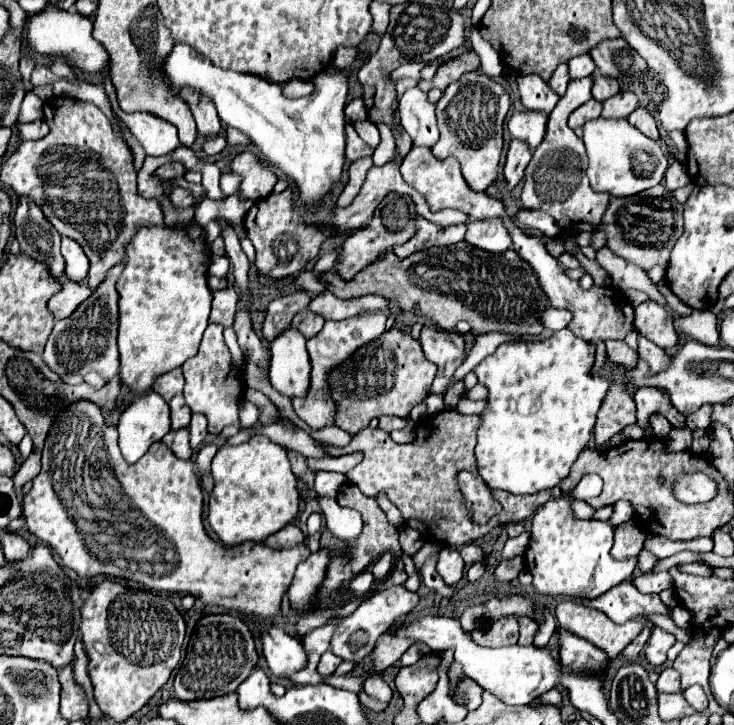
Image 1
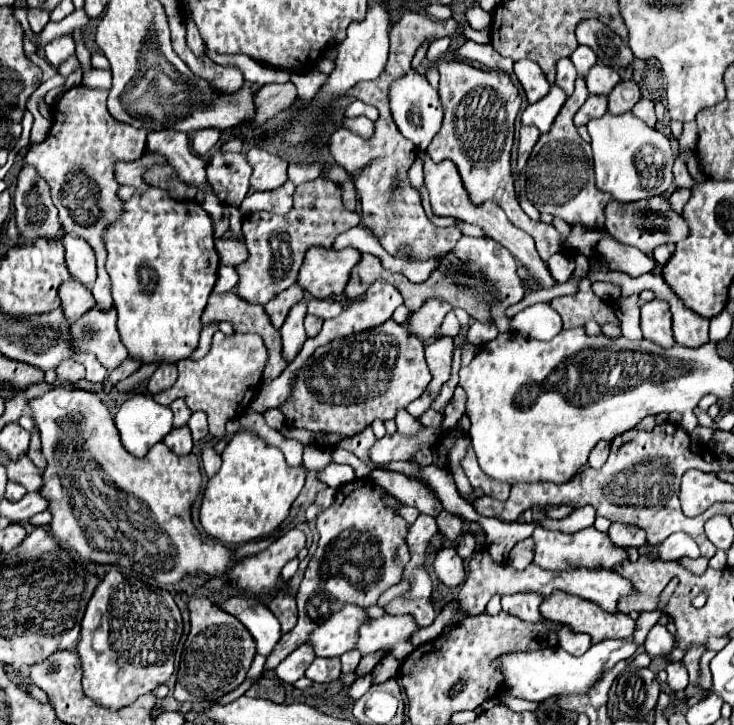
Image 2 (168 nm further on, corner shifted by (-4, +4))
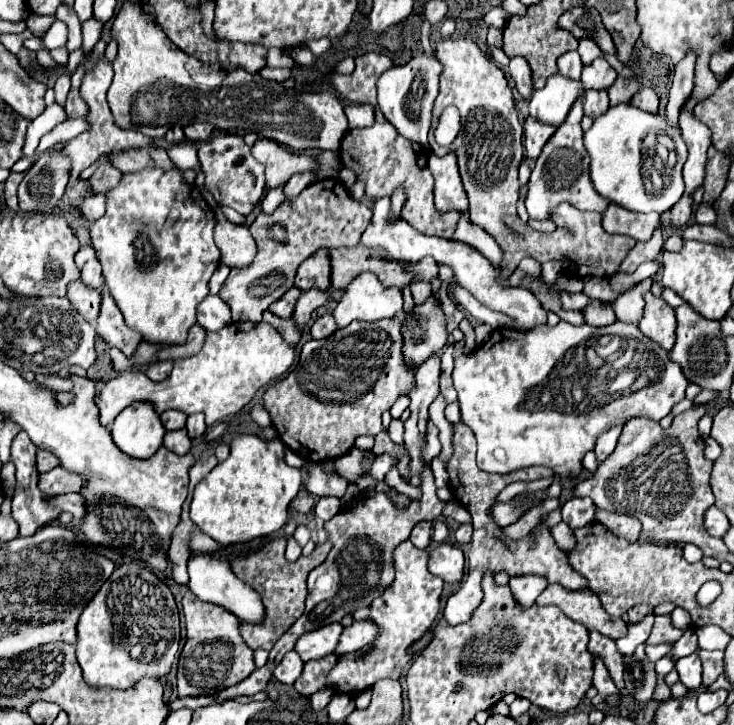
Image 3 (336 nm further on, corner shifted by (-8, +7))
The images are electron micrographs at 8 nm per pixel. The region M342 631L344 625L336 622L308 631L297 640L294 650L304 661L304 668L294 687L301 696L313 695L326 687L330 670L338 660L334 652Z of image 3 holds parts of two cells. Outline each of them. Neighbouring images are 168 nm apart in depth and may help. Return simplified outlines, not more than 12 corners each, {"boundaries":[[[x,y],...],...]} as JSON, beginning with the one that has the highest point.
{"boundaries":[[[344,625],[308,631],[297,640],[304,662],[335,652]],[[338,656],[304,662],[294,687],[310,696],[323,687]]]}

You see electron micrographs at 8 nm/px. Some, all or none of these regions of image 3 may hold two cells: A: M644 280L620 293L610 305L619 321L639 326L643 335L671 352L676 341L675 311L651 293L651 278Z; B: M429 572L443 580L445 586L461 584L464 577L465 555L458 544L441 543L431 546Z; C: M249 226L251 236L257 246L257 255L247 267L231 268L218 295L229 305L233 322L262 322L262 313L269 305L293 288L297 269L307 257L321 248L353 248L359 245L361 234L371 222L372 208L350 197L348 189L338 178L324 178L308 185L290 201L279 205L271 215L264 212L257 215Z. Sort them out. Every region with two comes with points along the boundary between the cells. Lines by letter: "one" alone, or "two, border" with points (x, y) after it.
A: two, border (649, 289), (643, 296), (643, 313), (637, 323), (638, 325)
B: one
C: one

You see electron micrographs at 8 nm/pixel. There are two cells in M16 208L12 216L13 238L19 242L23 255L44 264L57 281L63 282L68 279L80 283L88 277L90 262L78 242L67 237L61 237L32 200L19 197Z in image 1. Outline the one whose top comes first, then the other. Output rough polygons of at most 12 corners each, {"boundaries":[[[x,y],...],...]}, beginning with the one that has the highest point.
{"boundaries":[[[32,200],[12,216],[21,253],[65,281],[59,232]],[[62,237],[65,279],[80,283],[90,262],[78,242]]]}

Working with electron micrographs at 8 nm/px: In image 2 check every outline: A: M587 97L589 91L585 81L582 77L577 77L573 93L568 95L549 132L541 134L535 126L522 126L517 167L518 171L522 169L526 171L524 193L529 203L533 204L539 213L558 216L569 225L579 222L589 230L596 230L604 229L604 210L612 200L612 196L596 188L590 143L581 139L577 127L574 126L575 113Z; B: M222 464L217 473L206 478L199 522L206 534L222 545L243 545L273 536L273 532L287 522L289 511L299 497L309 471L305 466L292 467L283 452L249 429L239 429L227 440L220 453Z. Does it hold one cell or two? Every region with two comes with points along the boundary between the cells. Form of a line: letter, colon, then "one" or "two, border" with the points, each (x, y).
A: two, border (541, 134), (530, 151), (524, 168)
B: one

